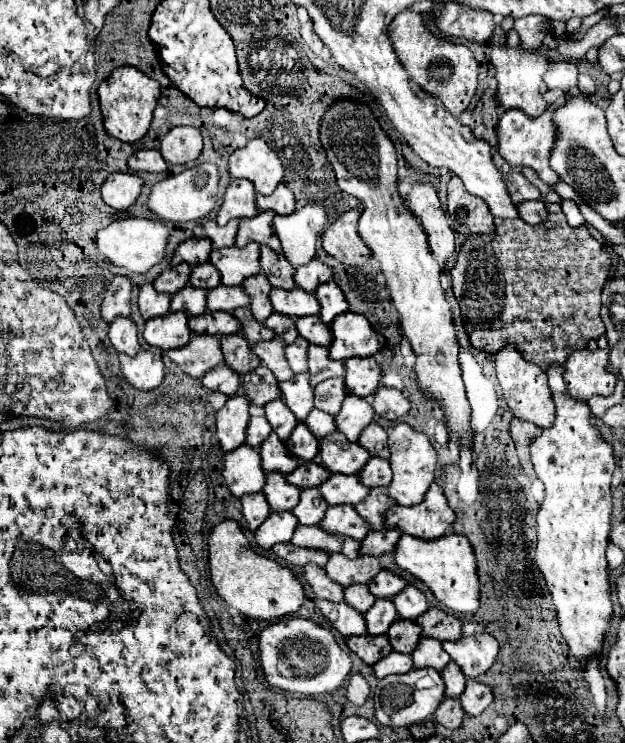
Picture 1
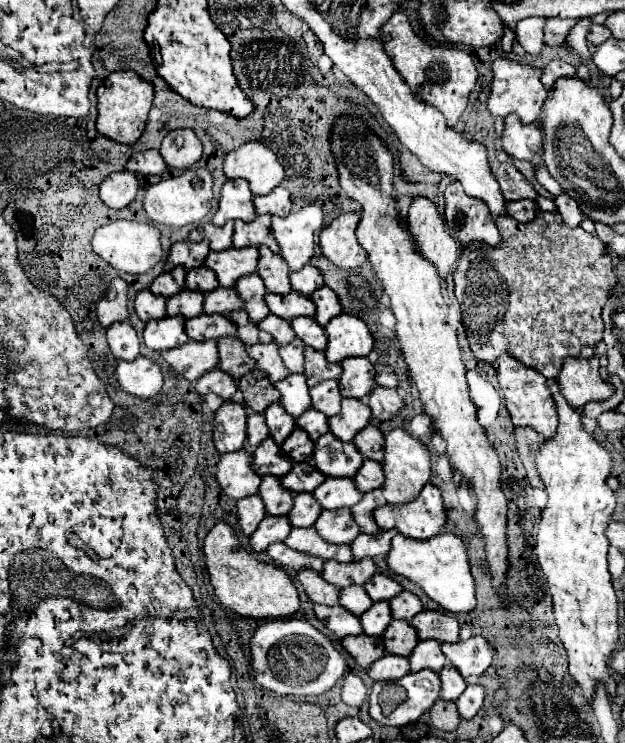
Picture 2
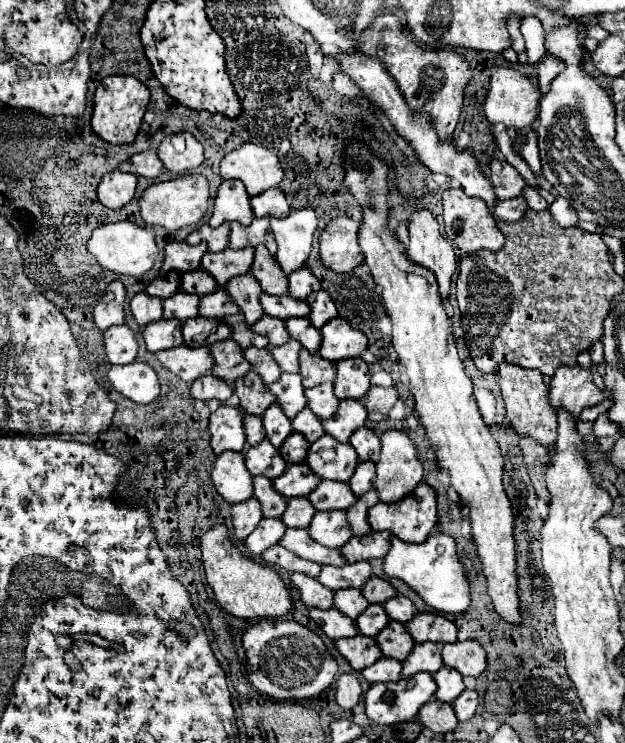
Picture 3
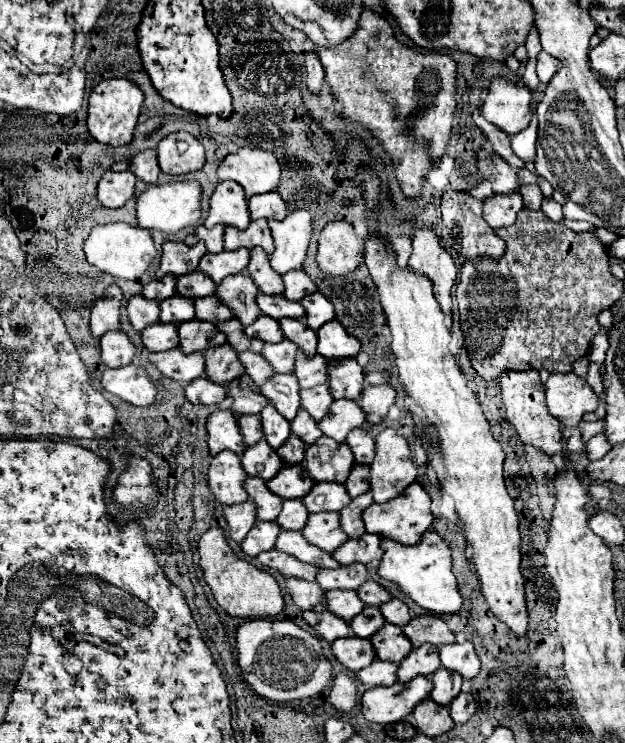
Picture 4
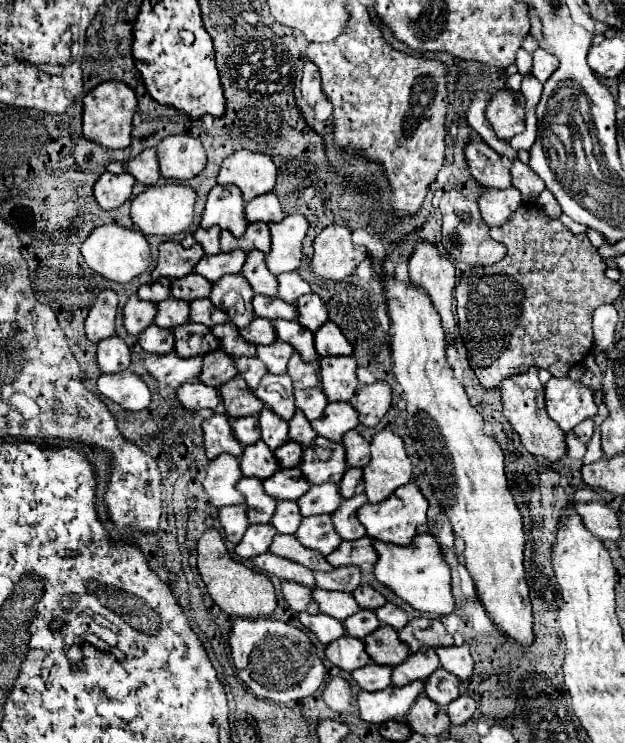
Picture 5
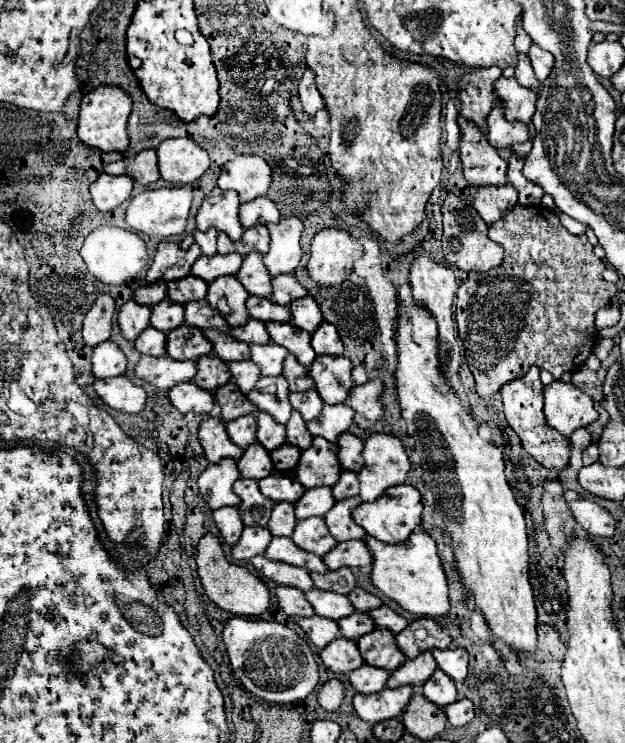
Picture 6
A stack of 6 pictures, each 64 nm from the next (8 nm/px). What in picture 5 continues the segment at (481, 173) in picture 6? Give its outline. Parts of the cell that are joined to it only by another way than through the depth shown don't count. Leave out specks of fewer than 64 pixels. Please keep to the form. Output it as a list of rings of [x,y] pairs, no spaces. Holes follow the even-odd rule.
[[[470,140],[466,146],[466,160],[470,166],[470,174],[488,188],[508,188],[512,186],[512,174],[504,166],[502,156],[496,154],[488,144],[480,140]]]

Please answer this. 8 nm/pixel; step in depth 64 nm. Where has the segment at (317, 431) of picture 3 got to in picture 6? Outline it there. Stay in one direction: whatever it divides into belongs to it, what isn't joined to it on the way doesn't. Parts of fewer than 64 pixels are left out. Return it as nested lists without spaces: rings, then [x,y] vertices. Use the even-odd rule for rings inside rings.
[[[294,410],[290,420],[286,422],[286,434],[288,434],[288,442],[298,446],[300,450],[306,450],[312,442],[312,434],[306,430],[306,422],[302,420],[302,416]]]

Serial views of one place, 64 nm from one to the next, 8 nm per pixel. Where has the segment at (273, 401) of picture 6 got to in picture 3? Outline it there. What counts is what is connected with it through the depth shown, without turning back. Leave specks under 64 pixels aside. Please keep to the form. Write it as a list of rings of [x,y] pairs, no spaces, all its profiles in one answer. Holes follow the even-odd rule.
[[[282,374],[278,382],[270,384],[268,390],[276,396],[276,402],[282,406],[284,414],[292,420],[300,410],[306,408],[306,396],[304,386],[300,380],[300,374]]]

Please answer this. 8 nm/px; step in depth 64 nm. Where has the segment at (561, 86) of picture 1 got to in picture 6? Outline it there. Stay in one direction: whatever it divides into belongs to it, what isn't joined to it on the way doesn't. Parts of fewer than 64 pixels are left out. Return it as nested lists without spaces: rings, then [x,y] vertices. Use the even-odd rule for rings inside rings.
[[[536,44],[530,46],[528,56],[530,56],[530,60],[532,60],[532,68],[534,68],[536,78],[538,78],[540,82],[544,82],[546,76],[548,76],[548,74],[552,72],[552,68],[554,68],[554,56],[552,56],[550,52],[538,48]]]

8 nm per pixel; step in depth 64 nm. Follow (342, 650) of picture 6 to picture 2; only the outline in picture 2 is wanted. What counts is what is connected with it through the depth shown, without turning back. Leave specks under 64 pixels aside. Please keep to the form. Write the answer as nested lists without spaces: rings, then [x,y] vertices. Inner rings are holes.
[[[366,634],[346,636],[342,640],[342,646],[350,652],[350,656],[358,662],[360,668],[368,668],[370,664],[374,664],[376,660],[386,656],[382,638],[374,638],[374,636],[366,636]]]

